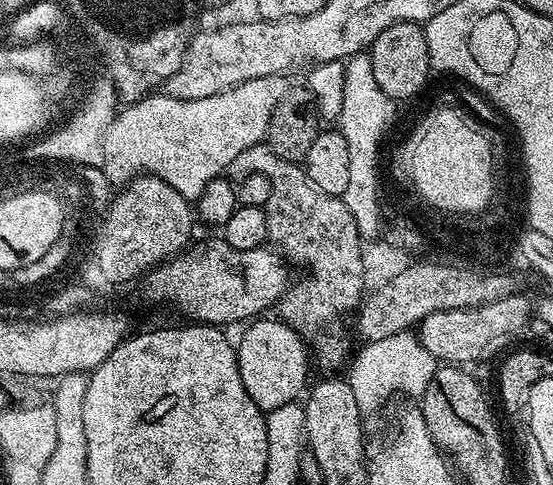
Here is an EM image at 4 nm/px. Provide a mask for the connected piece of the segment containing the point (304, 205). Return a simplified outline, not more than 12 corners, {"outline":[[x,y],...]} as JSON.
{"outline":[[262,142],[233,175],[293,188],[293,256],[309,267],[275,305],[316,367],[351,356],[333,323],[367,292],[363,241],[342,197]]}

